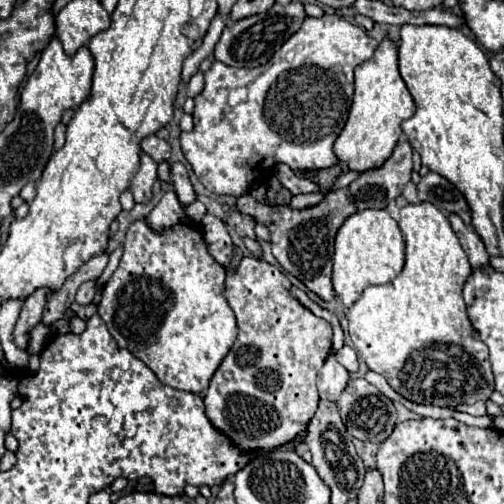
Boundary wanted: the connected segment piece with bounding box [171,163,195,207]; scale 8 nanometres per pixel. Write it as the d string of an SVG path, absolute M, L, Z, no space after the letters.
M171 163L171 179L173 179L173 187L177 191L179 203L183 207L191 205L195 199L187 199L187 171L181 163Z

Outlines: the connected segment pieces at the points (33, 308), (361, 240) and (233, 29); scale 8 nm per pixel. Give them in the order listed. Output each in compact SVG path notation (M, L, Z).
M47 289L35 291L23 305L21 317L17 319L17 329L13 329L13 341L17 341L19 349L27 349L29 333L35 325L41 323L41 313L47 303Z
M365 209L347 217L335 237L333 289L345 307L351 307L369 285L383 285L401 273L405 241L397 221L385 209Z
M291 1L289 5L279 5L275 3L267 13L245 17L241 21L235 21L225 27L219 43L215 45L215 59L229 65L229 67L261 67L265 65L273 53L295 33L299 31L303 19L305 19L305 9L299 1Z

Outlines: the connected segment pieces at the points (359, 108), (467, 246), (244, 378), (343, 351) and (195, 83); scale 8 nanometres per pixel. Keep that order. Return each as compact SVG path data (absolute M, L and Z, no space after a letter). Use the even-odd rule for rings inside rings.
M383 41L369 63L361 63L355 69L355 97L349 111L349 119L339 133L333 151L337 161L347 171L371 171L379 169L393 153L401 139L401 123L415 113L415 103L397 69L397 49L391 41Z
M449 213L447 219L449 219L455 235L459 237L459 243L463 245L465 253L469 255L471 267L477 269L477 267L487 265L487 263L489 263L489 253L487 253L487 249L485 249L485 245L483 245L483 241L481 241L481 237L477 237L477 233L475 233L473 229L469 229L469 227L461 221L461 217L457 217L455 213Z
M243 257L237 271L227 273L225 279L225 299L237 317L239 335L215 371L209 389L203 395L203 403L213 427L245 453L267 453L295 441L307 431L319 405L317 371L331 351L331 325L305 309L289 289L289 279L277 267L255 257Z
M341 347L337 353L335 353L335 359L349 371L349 373L355 373L359 369L359 361L357 361L357 355L351 347Z
M197 71L197 73L191 77L191 81L187 83L187 95L189 95L189 97L195 97L201 89L203 89L203 73Z

